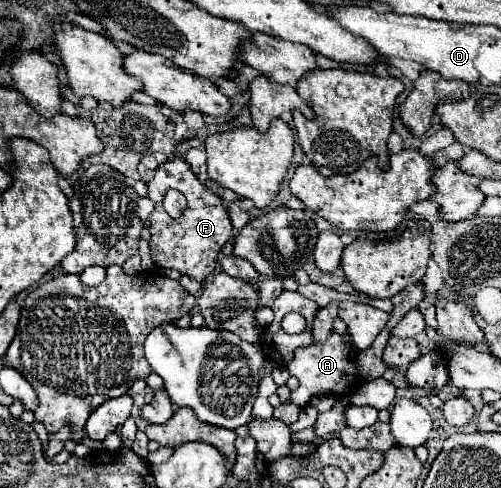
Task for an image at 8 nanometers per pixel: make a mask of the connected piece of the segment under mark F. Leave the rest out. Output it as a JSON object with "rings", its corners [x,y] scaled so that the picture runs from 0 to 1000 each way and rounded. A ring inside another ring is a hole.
{"rings":[[[355,318],[307,350],[303,371],[295,375],[295,404],[311,416],[311,428],[303,432],[295,449],[299,465],[307,469],[299,473],[303,477],[299,486],[303,535],[315,547],[339,547],[339,551],[359,555],[363,564],[407,576],[431,547],[435,514],[455,490],[463,490],[463,457],[455,445],[455,428],[447,420],[447,408],[423,395],[411,379],[403,379],[399,367],[379,346],[379,338]],[[335,387],[351,387],[375,408],[375,424],[355,449],[343,449],[323,428],[323,408]]]}

